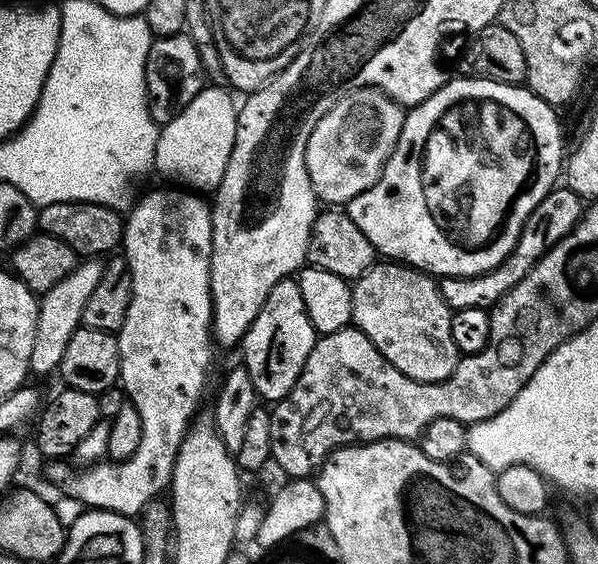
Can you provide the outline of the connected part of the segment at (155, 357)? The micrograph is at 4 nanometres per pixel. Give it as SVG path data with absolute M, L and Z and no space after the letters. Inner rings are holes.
M165 185L169 187L161 187L158 191L149 191L137 203L137 208L123 219L123 258L129 262L131 269L131 281L133 288L131 289L131 305L127 309L127 317L123 321L120 331L116 332L117 344L119 345L119 353L121 354L122 368L138 367L141 371L150 371L153 379L149 379L142 385L141 391L145 395L149 395L145 399L145 403L138 402L136 409L141 415L143 421L143 441L139 441L139 449L135 449L135 453L129 459L120 461L100 461L88 466L82 466L74 473L68 467L65 461L49 461L44 465L45 475L57 487L62 487L67 494L79 502L85 503L86 508L96 509L99 511L114 511L120 515L130 517L140 516L142 511L149 503L156 500L161 495L160 491L170 486L173 478L173 466L175 465L175 457L179 453L179 445L183 441L186 431L189 429L190 423L193 422L198 414L197 402L205 395L205 386L209 383L209 370L213 367L213 351L215 352L215 340L213 337L213 298L211 297L211 285L209 284L209 266L211 265L211 253L213 252L213 212L210 204L205 203L200 194L194 193L188 189L178 189L173 185Z

